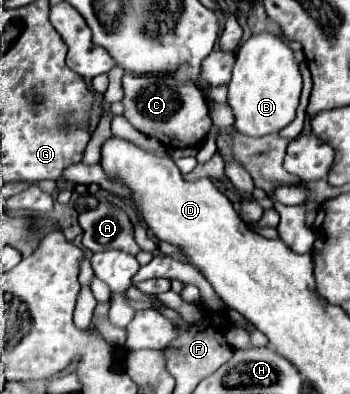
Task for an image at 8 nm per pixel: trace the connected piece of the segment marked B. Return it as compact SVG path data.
M272 33L252 35L236 53L232 81L228 83L228 105L232 107L234 127L248 137L264 137L284 129L296 115L302 91L302 75L294 63L288 43Z

